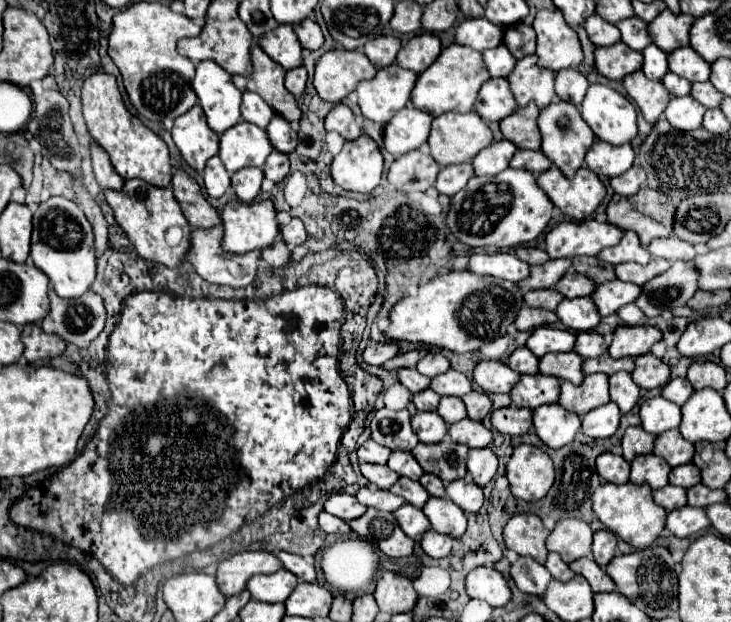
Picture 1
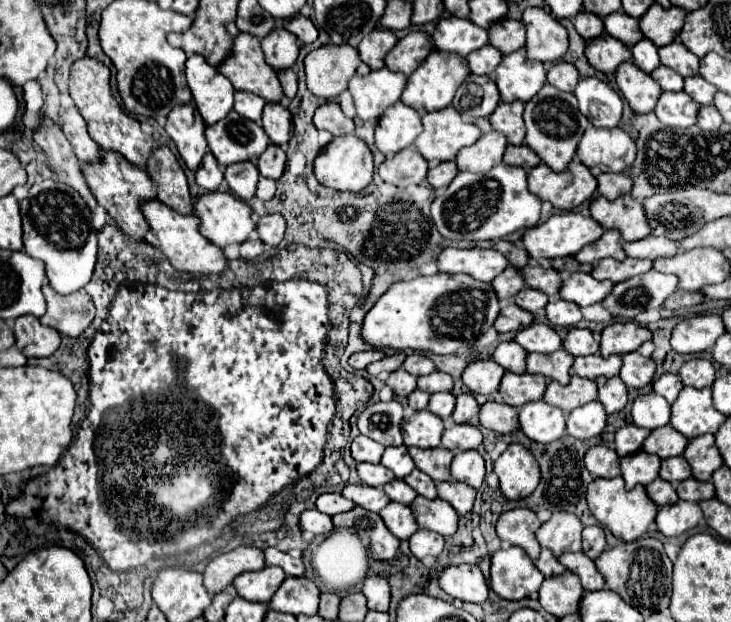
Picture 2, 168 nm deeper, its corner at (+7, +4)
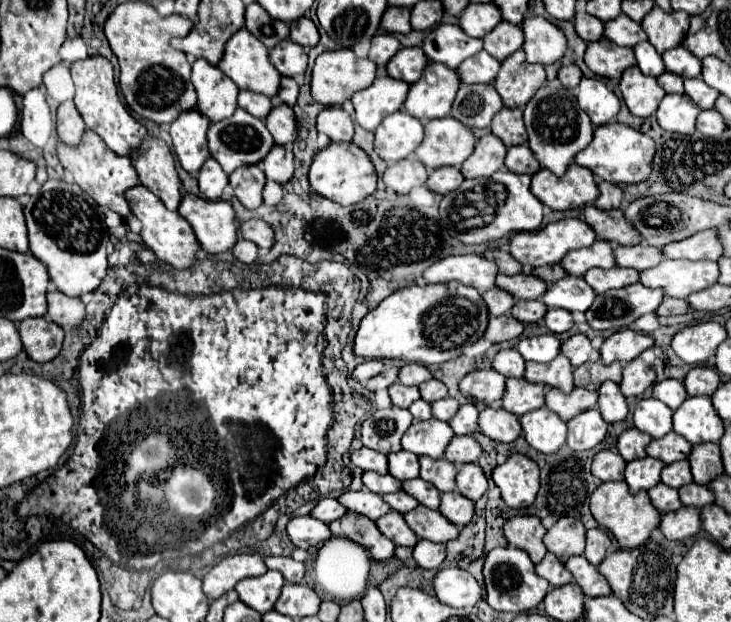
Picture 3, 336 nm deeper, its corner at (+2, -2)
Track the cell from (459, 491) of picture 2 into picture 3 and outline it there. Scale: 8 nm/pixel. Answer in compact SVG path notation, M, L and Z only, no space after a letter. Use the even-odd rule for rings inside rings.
M457 491L441 495L439 511L459 527L465 527L471 521L473 509L475 509L475 503L467 497L461 497L461 493L457 493Z

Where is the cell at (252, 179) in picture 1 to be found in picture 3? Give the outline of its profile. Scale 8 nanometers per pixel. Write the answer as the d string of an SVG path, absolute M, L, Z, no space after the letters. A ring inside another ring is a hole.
M257 165L239 167L229 175L229 183L235 191L235 197L247 209L257 209L263 203L261 191L265 187L265 181L265 173Z

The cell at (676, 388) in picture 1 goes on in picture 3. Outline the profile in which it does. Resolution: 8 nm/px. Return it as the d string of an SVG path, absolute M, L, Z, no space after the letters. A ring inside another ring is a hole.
M665 379L665 381L659 381L659 383L653 385L653 397L663 401L667 407L671 407L675 411L685 401L687 391L685 391L681 381Z

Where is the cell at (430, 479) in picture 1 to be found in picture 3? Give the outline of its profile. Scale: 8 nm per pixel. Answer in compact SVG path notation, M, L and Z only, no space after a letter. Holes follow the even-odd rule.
M411 479L411 481L403 481L403 491L407 491L409 495L413 495L421 505L429 507L429 509L439 509L439 491L423 481L423 479Z

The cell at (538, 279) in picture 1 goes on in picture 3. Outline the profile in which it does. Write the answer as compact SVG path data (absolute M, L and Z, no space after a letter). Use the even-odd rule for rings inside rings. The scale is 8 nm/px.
M493 287L493 289L485 291L483 299L487 301L487 307L491 309L493 317L509 313L513 309L513 305L515 305L515 297L511 297L511 293L507 293L507 291L499 289L499 287Z

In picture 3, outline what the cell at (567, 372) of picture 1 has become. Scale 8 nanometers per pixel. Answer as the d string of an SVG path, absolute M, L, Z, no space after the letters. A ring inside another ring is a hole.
M557 355L551 363L527 363L525 379L531 383L543 383L563 393L573 391L573 365L565 355Z

